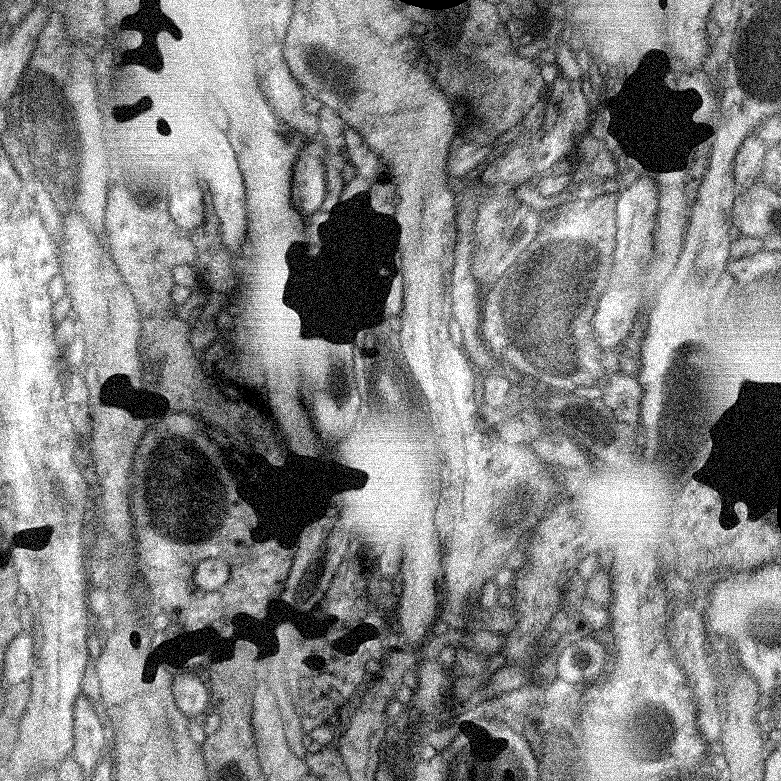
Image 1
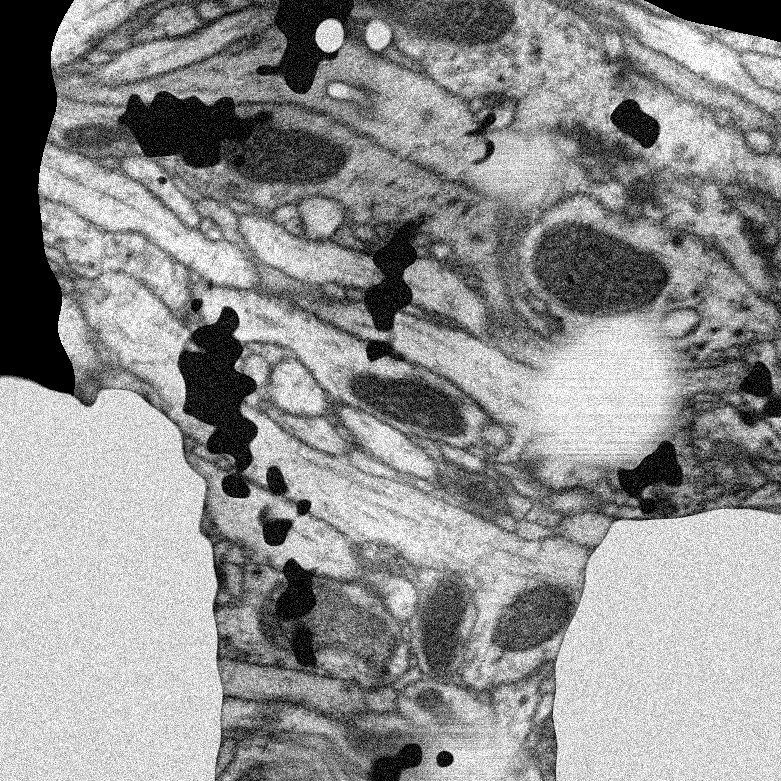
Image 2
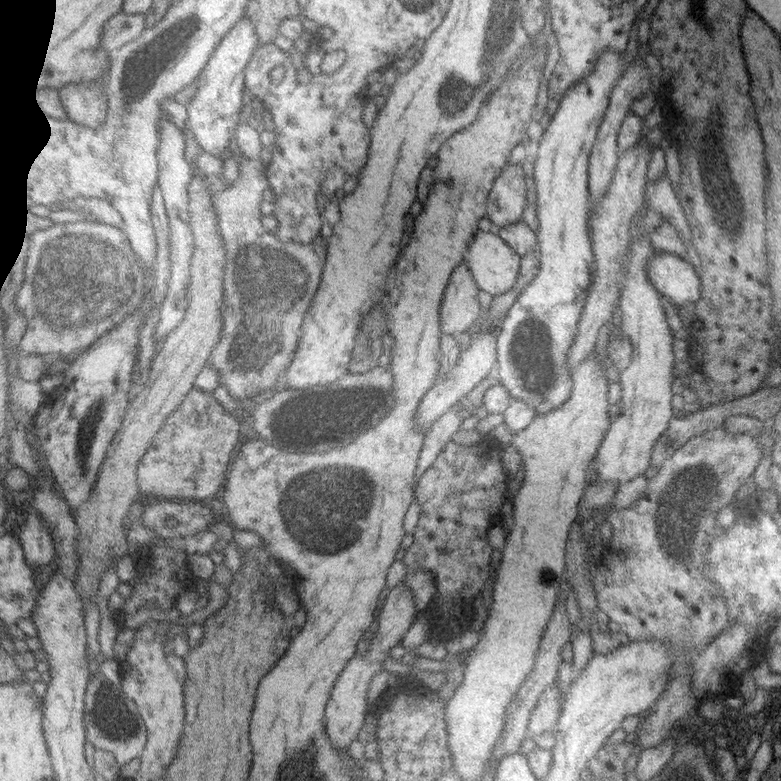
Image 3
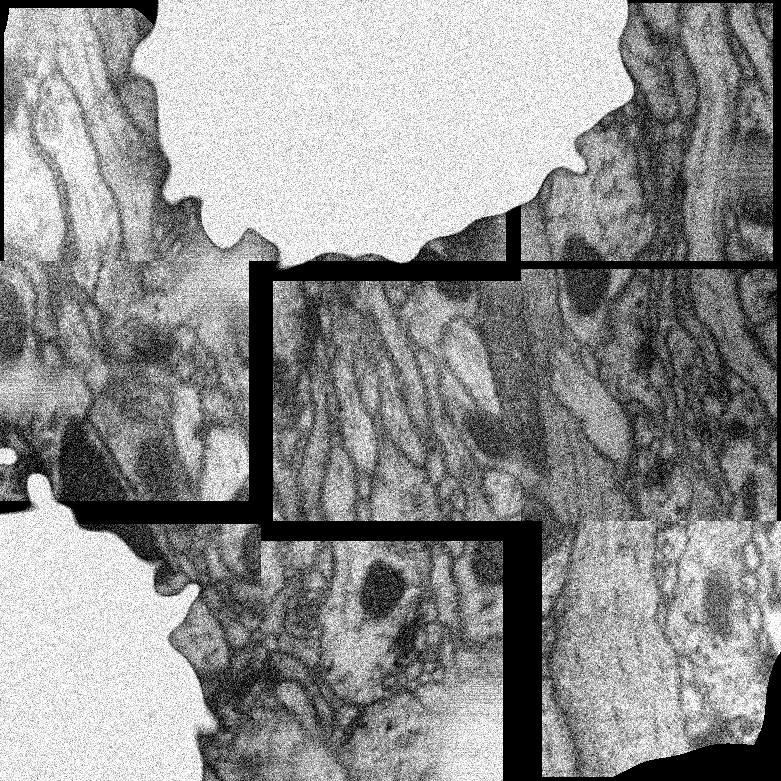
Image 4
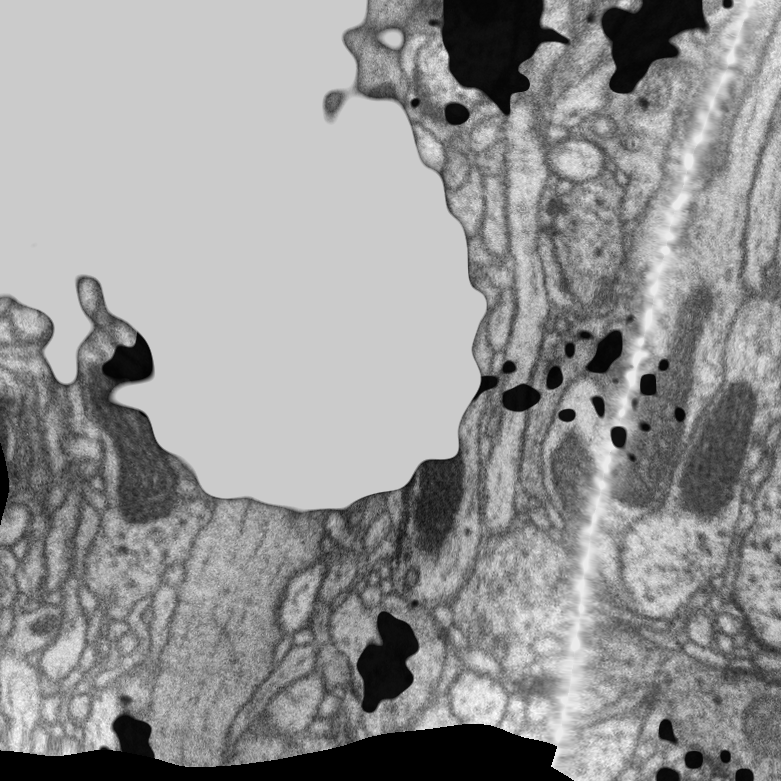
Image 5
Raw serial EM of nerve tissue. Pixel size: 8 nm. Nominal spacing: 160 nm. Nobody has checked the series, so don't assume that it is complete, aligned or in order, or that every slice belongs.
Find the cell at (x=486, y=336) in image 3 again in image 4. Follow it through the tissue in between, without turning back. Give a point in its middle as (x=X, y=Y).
(x=504, y=491)

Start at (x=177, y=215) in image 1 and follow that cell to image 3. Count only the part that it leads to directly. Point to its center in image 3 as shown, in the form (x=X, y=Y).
(x=675, y=281)

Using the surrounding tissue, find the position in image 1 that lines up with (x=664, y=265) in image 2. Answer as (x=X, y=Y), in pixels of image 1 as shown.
(x=158, y=537)

